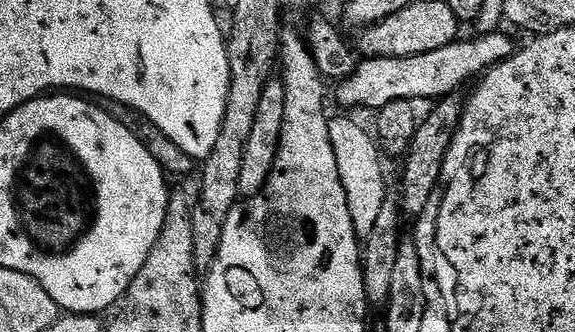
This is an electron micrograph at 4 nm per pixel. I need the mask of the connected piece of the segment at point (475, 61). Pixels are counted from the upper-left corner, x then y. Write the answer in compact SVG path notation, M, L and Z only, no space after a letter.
M504 32L479 34L475 38L464 37L445 44L433 52L408 58L363 58L351 76L340 81L339 102L343 106L364 106L370 112L393 104L393 100L415 102L419 98L450 98L467 81L478 79L506 58L511 58L517 49L517 43Z

